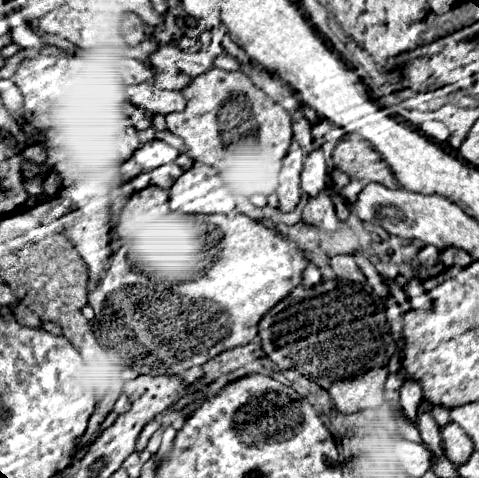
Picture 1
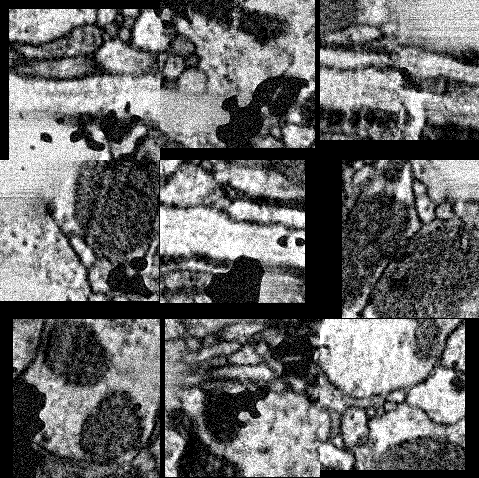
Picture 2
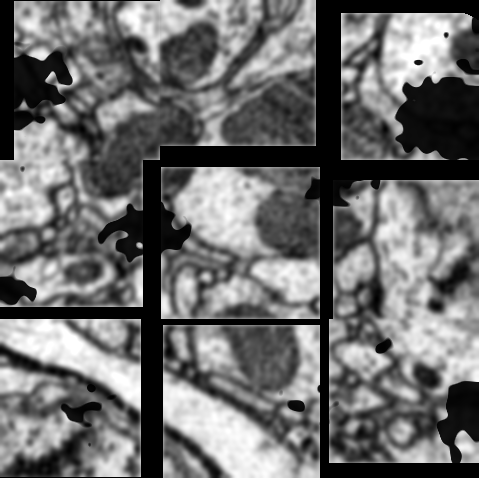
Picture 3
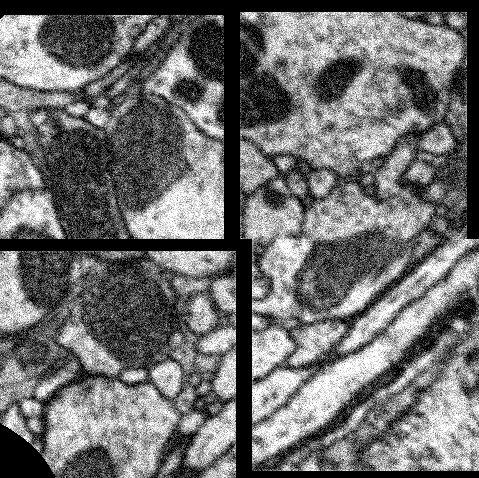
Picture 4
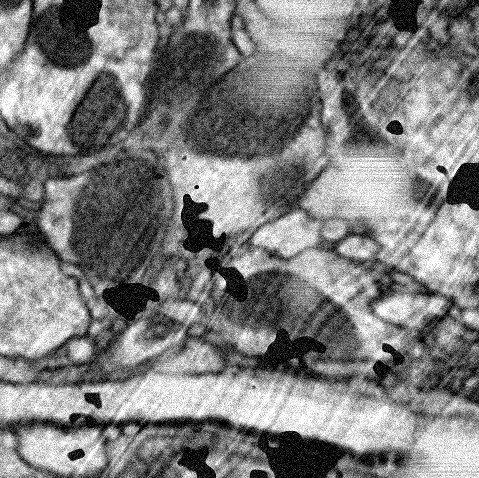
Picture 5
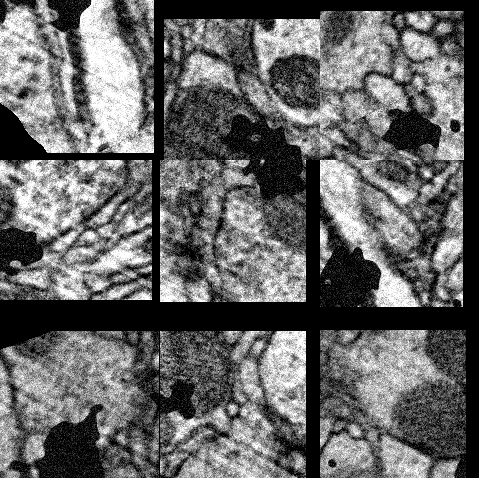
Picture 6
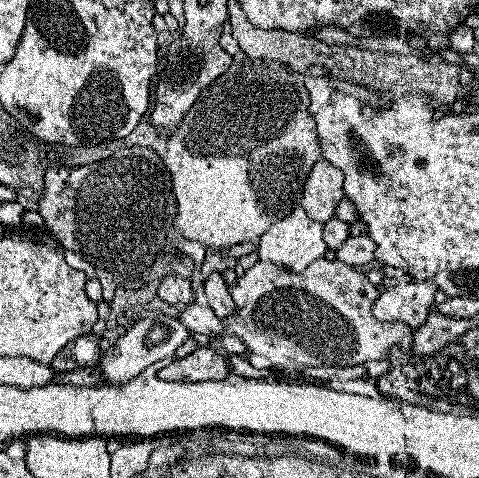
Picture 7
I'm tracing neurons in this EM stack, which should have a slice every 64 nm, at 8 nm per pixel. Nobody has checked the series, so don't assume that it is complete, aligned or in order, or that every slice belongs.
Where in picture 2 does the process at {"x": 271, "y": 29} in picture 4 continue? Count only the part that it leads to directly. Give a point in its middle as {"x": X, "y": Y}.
{"x": 273, "y": 6}

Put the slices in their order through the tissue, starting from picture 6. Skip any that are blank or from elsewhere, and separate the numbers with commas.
6, 1, 3, 7, 5, 2, 4

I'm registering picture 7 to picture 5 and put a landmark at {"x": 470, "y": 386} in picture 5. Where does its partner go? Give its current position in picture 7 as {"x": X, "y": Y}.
{"x": 457, "y": 385}

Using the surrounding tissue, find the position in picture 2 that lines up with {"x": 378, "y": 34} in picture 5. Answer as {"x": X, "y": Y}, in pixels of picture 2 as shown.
{"x": 216, "y": 355}

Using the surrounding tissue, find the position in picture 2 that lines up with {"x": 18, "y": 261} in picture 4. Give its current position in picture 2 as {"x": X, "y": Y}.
{"x": 93, "y": 405}

